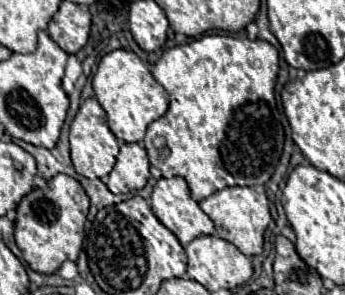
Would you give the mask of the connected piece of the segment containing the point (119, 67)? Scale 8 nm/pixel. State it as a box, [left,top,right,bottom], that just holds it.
[93,49,169,143]

